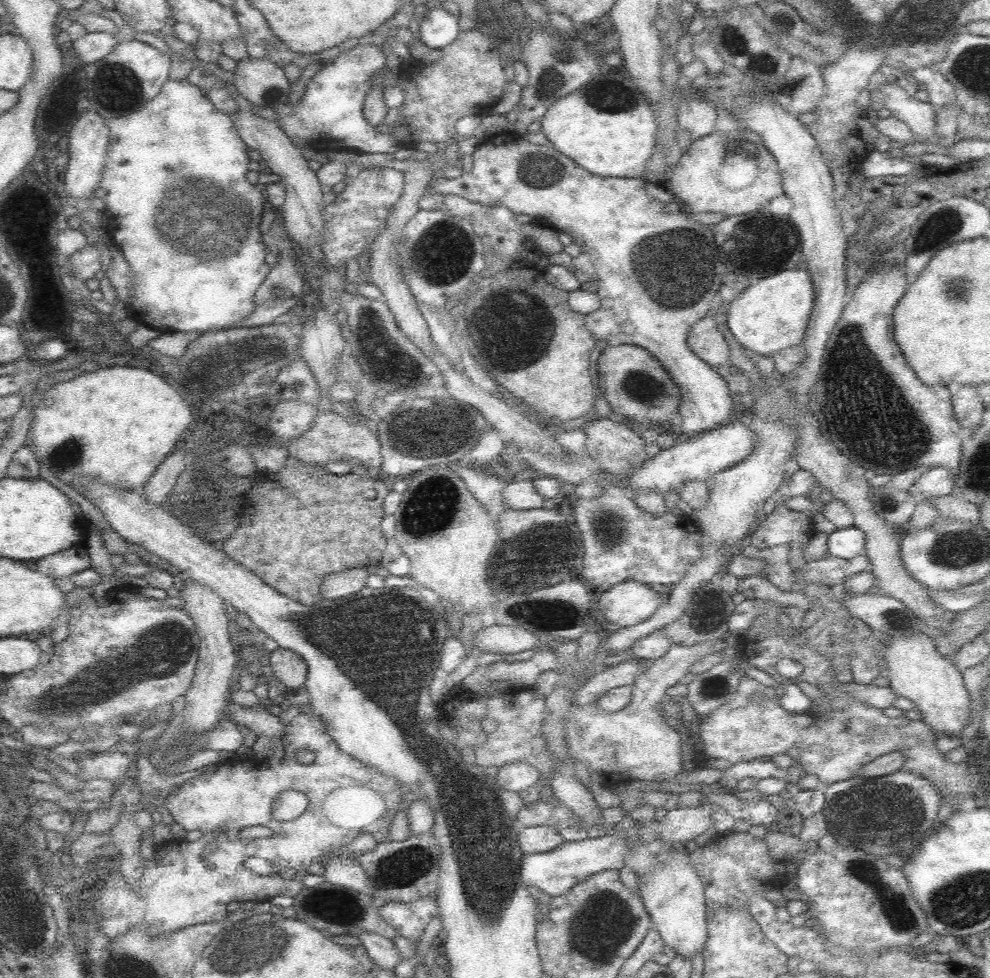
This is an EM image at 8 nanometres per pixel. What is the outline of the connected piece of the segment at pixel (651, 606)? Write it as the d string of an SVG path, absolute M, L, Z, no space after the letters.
M630 581L617 583L599 596L598 614L618 628L630 627L653 616L662 605L650 585Z

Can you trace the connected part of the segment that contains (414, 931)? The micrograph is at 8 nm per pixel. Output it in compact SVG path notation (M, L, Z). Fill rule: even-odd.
M426 897L409 903L381 903L380 914L390 926L394 927L397 935L418 940L428 922L437 916L438 901Z

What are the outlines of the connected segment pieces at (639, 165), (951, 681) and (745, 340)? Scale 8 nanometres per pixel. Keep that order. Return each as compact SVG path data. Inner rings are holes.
M612 68L604 76L593 77L584 88L559 99L542 116L541 131L551 146L564 156L574 160L578 166L598 176L642 177L646 164L657 144L657 118L650 100L636 87L628 76Z
M898 629L894 636L889 635L889 639L891 641L885 647L883 657L889 670L887 677L890 680L890 689L898 697L914 702L915 709L920 711L923 721L934 731L936 738L945 734L956 735L958 730L964 728L972 714L972 700L963 684L962 671L956 666L953 657L940 654L935 639L930 638L923 630Z
M804 268L792 270L780 270L774 276L761 278L754 284L749 284L727 306L727 324L734 338L750 353L761 356L774 356L776 352L782 352L785 348L803 342L806 327L814 306L814 291L811 274Z

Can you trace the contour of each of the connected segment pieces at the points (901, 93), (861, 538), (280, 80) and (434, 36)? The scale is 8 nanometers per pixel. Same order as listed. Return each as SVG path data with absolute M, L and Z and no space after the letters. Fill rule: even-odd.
M895 83L878 86L874 92L873 89L871 92L871 97L882 94L884 108L892 113L892 117L905 122L910 131L916 135L916 141L925 143L938 139L935 135L934 106L908 96L908 92Z
M854 526L843 529L831 529L827 539L830 555L852 559L865 551L865 535Z
M249 57L234 67L233 87L253 105L274 109L286 105L290 84L284 70L269 59Z
M441 5L436 9L427 10L419 23L419 30L420 42L428 48L443 49L456 40L461 28L458 17Z

